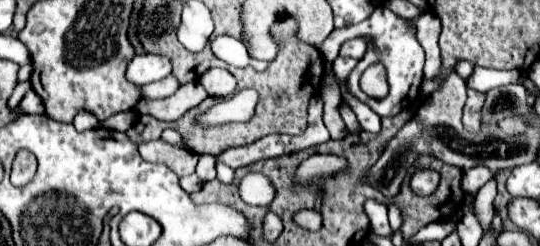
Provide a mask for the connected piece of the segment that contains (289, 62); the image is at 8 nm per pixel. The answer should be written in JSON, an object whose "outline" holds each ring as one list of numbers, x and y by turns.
{"outline":[[283,17,283,19,273,23,271,35,279,43,279,51,277,51,277,57,269,63,269,67,264,71,231,67,231,75,237,79,237,91,245,89,245,87,253,87,253,89,259,91,257,111,255,111,251,121,247,121,247,123,217,125,217,127,207,129,207,131,199,129,195,125,195,115,209,107,207,103,203,103,203,105,187,111,181,119,177,119,173,123,163,123,163,121,157,121,153,117,149,117,149,115,141,115,137,119,137,123,135,123,135,127,131,127,127,131,127,135,135,143,143,143,143,141,159,139,161,131,165,127,173,127,173,129,181,131,183,139,187,139,187,147,191,147,193,153,223,153,229,147,239,147,239,145,255,143,257,139,261,139,265,135,302,134,308,126,309,100,319,93,319,87,321,87,321,79,323,79,323,73,325,73,325,61,321,59,321,53,313,45,309,45,309,43,301,41,299,37,295,37,295,31,297,31,297,21,293,17]]}

